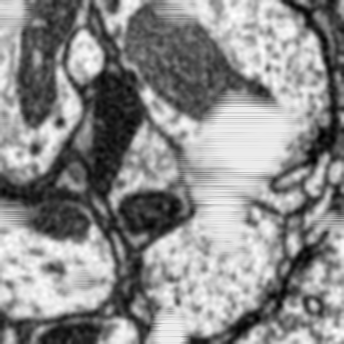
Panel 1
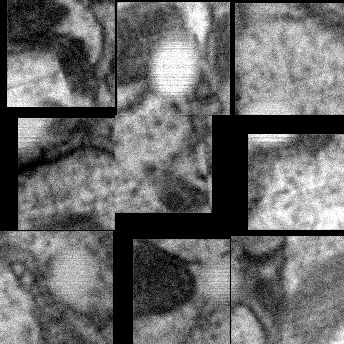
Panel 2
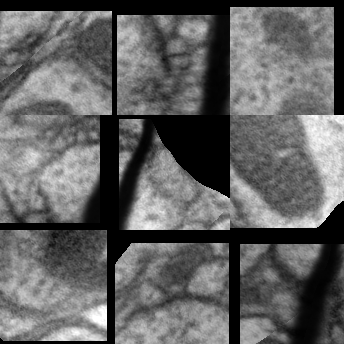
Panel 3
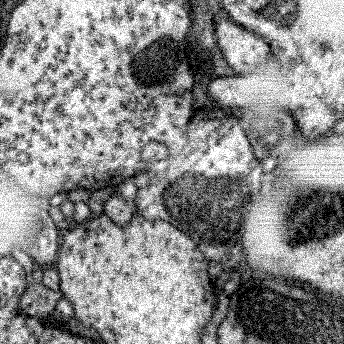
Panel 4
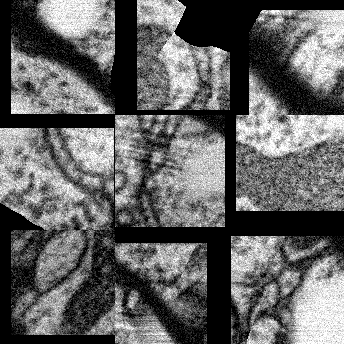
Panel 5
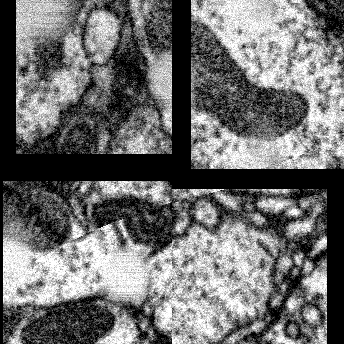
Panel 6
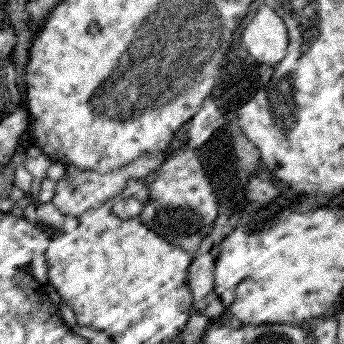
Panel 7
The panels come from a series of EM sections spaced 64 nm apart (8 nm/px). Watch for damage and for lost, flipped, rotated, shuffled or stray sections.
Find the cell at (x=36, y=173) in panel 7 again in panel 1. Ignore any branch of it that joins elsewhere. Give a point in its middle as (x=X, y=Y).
(x=318, y=211)

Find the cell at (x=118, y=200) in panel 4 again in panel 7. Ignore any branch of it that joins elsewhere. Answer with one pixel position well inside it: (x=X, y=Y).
(x=127, y=207)

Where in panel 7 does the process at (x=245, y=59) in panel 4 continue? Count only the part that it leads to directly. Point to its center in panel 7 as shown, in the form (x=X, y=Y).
(x=265, y=38)

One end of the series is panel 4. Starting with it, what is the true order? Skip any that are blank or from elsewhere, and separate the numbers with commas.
4, 3, 2, 6, 5, 1, 7

